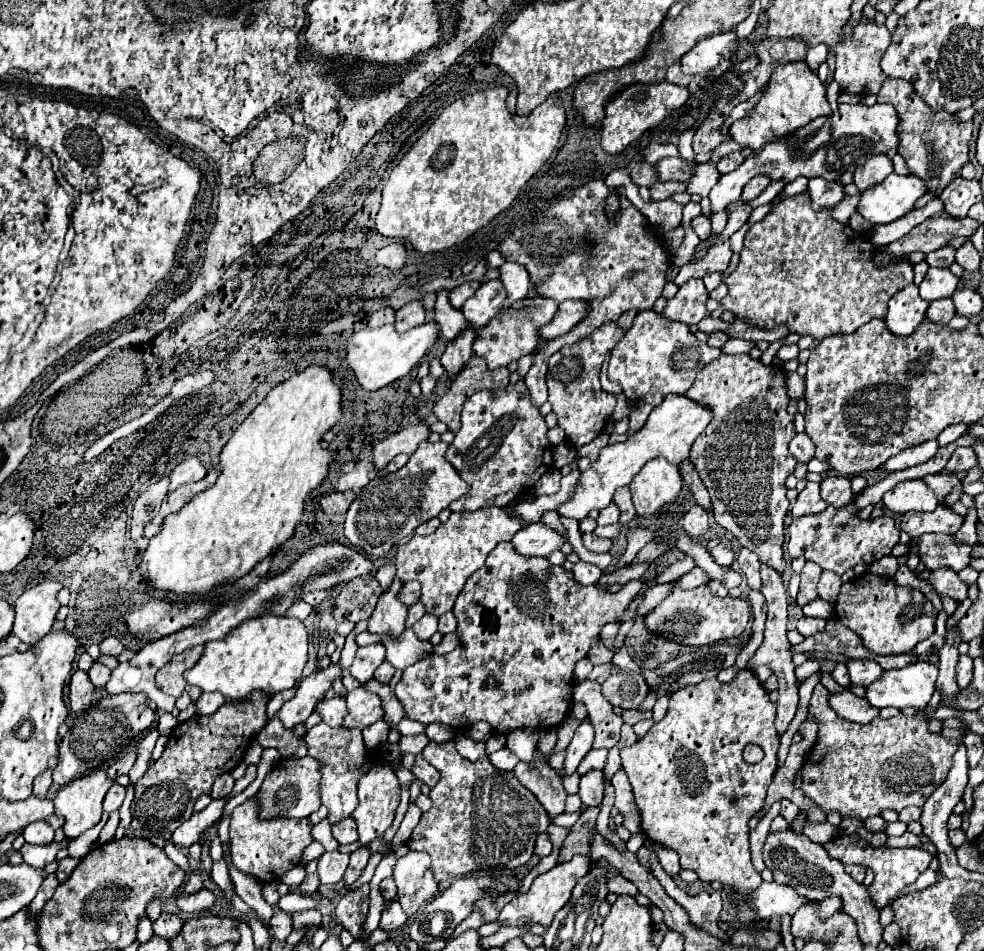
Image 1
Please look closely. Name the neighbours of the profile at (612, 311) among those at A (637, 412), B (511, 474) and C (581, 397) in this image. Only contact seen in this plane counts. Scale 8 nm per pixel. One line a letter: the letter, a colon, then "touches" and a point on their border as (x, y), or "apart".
A: apart
B: touches (528, 394)
C: touches (569, 344)

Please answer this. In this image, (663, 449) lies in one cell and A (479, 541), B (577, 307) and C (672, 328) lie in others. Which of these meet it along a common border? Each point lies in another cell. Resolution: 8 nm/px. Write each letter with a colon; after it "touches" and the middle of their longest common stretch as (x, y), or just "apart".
A: touches (570, 495)
B: apart
C: touches (670, 393)

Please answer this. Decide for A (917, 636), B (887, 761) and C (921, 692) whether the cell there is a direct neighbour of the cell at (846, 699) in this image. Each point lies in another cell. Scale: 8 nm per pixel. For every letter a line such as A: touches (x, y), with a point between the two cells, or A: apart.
A: apart
B: touches (844, 717)
C: touches (870, 703)

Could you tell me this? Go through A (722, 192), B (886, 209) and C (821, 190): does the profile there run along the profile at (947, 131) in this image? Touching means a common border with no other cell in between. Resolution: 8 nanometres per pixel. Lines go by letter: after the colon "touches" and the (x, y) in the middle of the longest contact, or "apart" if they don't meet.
A: touches (898, 121)
B: touches (920, 178)
C: apart

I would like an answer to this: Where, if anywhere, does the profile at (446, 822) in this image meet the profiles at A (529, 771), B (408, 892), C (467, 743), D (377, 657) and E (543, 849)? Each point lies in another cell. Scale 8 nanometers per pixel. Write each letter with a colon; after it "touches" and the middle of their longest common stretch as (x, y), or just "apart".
A: touches (532, 794)
B: touches (429, 865)
C: touches (462, 755)
D: apart
E: touches (535, 842)

